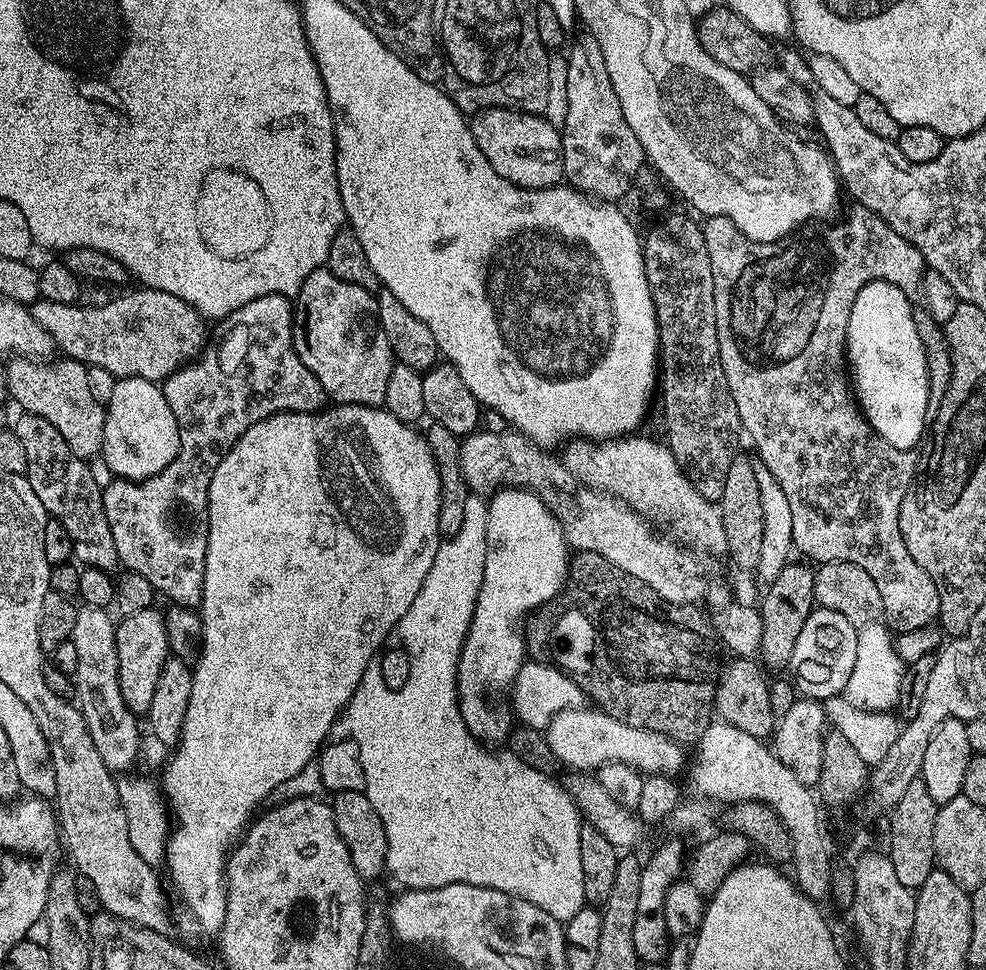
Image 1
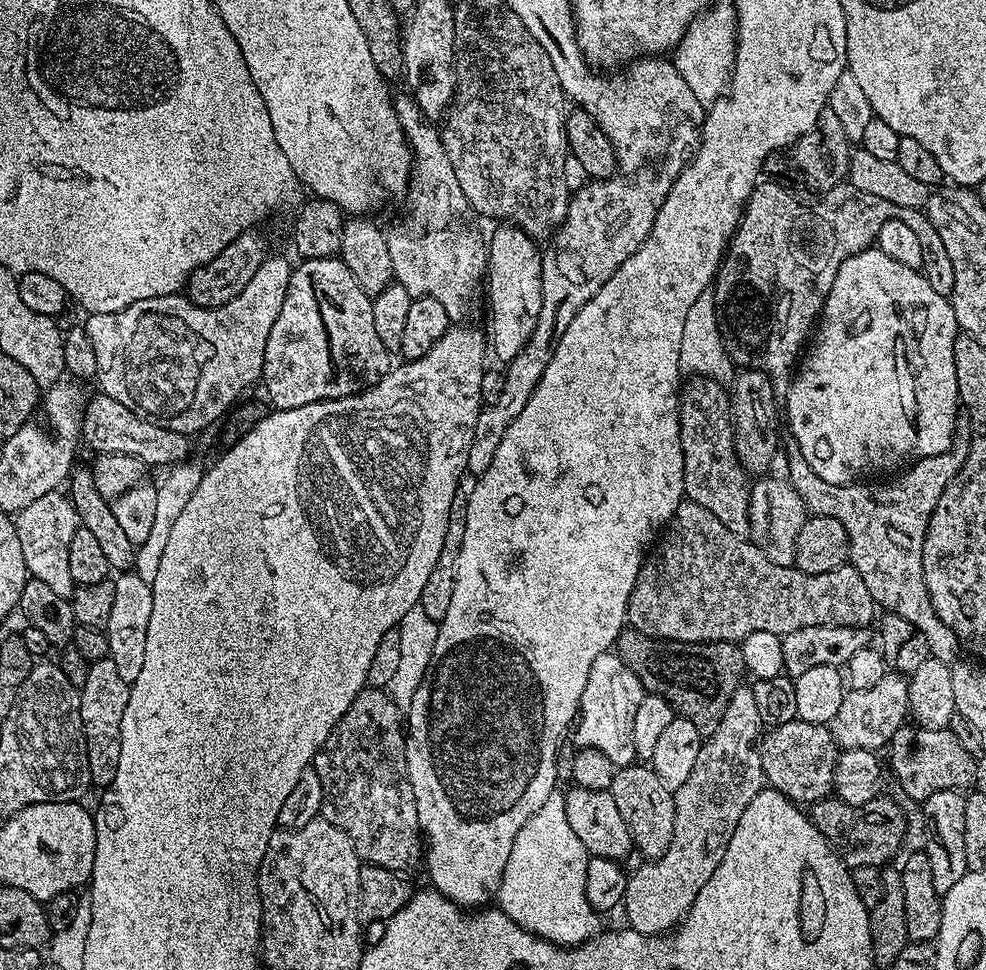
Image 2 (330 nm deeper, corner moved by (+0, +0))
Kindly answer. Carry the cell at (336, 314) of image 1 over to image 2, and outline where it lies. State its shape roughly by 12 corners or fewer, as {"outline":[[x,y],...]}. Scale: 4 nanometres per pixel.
{"outline":[[338,258],[300,260],[266,338],[273,409],[373,388],[394,361]]}

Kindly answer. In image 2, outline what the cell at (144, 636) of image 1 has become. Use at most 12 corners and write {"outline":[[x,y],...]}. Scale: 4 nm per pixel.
{"outline":[[89,663],[80,713],[93,785],[114,782],[129,687]]}

